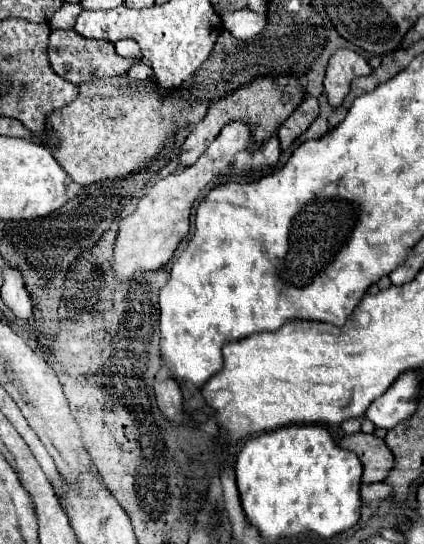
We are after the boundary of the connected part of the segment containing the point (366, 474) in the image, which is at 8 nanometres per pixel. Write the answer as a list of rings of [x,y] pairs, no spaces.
[[[353,433],[345,435],[341,441],[343,449],[353,451],[361,463],[363,463],[363,483],[377,483],[387,477],[387,473],[393,469],[395,459],[391,449],[385,445],[383,439],[367,433]]]

